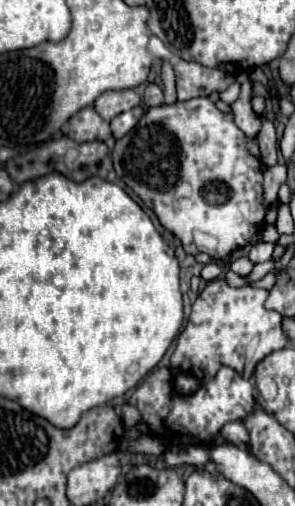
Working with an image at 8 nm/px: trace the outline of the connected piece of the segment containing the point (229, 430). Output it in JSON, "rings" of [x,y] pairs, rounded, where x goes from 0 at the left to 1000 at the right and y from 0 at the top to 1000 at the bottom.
{"rings":[[[776,834],[776,838],[763,838],[756,850],[749,850],[749,862],[756,862],[769,874],[797,877],[803,885],[844,885],[844,881],[837,881],[837,874],[844,874],[844,854],[837,854],[837,846],[824,842],[824,834]]]}

